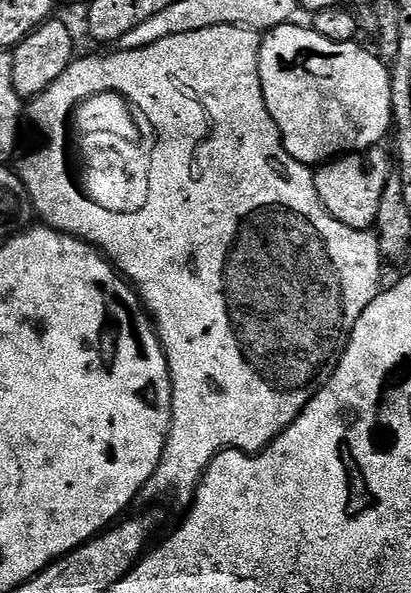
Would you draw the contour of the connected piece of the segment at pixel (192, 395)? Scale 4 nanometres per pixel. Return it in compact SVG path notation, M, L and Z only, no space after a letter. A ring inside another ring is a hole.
M220 25L219 27L207 27L203 31L187 31L187 35L171 35L167 39L159 39L159 43L151 43L151 47L143 47L142 49L121 49L116 51L117 53L109 53L106 57L85 57L82 59L74 60L72 65L67 67L67 71L63 71L63 75L59 75L59 79L55 79L55 83L51 83L51 87L47 87L47 91L43 91L38 97L32 98L30 107L27 109L27 117L33 122L32 128L43 129L49 125L51 119L55 119L53 123L61 121L61 149L57 151L57 155L47 161L43 150L39 147L39 155L34 155L30 152L26 156L26 161L22 163L21 169L19 168L19 176L21 182L25 185L25 190L29 192L29 197L33 200L33 208L36 216L41 217L46 226L50 229L57 229L61 233L66 233L72 237L78 237L81 241L87 241L91 245L96 245L106 257L112 261L113 266L116 267L118 273L122 277L128 279L133 288L136 289L138 296L141 298L141 304L145 306L155 328L157 331L157 338L161 340L161 346L165 352L165 358L169 364L169 378L173 384L173 418L169 424L169 438L165 444L165 450L161 456L161 462L159 467L155 471L155 475L150 479L148 488L158 489L161 493L173 492L173 497L178 501L182 507L188 506L193 500L193 494L197 491L197 484L201 481L201 476L205 474L206 469L215 458L217 454L223 452L225 449L238 449L241 453L248 453L250 455L254 453L260 453L261 450L267 448L271 442L277 438L284 429L291 424L299 414L305 410L307 403L311 403L311 399L316 395L320 389L328 383L331 379L331 375L336 371L337 364L341 362L341 355L345 352L347 346L349 346L349 336L353 334L353 328L355 323L359 323L359 315L363 315L363 311L367 311L367 307L377 297L381 285L381 265L383 266L383 258L381 256L381 248L379 247L379 239L376 232L368 229L352 229L347 227L343 223L339 223L339 219L335 219L329 214L323 207L323 203L319 199L319 191L315 187L315 173L310 166L299 163L295 159L291 159L291 155L285 149L285 140L281 137L279 127L275 123L275 119L271 119L271 115L267 111L267 103L263 99L263 87L261 86L261 80L259 79L259 51L261 50L261 37L256 29L244 29L241 25ZM85 77L97 77L97 81L101 81L97 87L93 89L85 89L83 83L77 87L77 81L83 81ZM65 81L75 81L73 87L67 87L71 89L73 95L83 95L81 99L77 99L69 109L65 109L63 113L57 111L57 101L63 103L63 83Z

